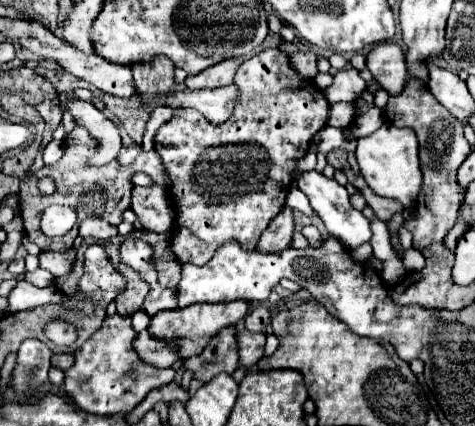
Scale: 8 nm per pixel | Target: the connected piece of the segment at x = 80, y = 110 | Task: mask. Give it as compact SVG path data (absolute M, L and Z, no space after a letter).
M59 94L63 112L71 112L75 116L77 126L83 126L89 130L91 138L97 142L97 152L88 160L89 166L103 166L117 158L121 150L121 134L117 126L103 116L101 110L97 110L91 102L73 102L67 96Z

